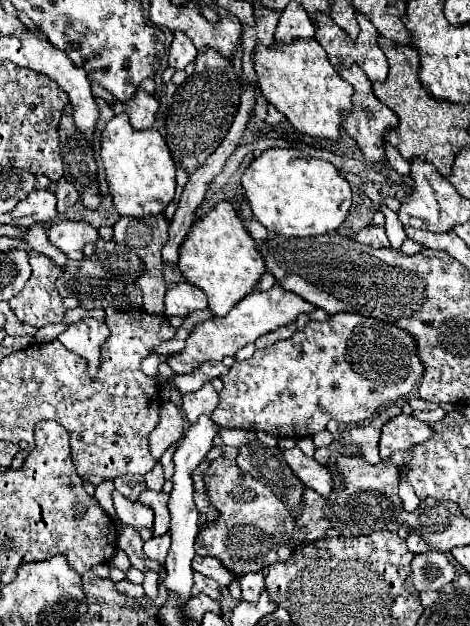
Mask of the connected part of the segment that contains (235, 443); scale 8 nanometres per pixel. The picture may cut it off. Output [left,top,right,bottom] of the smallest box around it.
[219,429,256,448]

